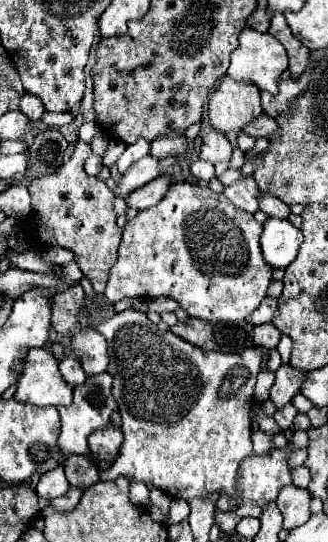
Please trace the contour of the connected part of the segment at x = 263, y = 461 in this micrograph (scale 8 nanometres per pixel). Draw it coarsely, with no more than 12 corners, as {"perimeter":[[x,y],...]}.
{"perimeter":[[306,431],[238,469],[238,495],[264,507],[290,483],[286,453],[308,447]]}

